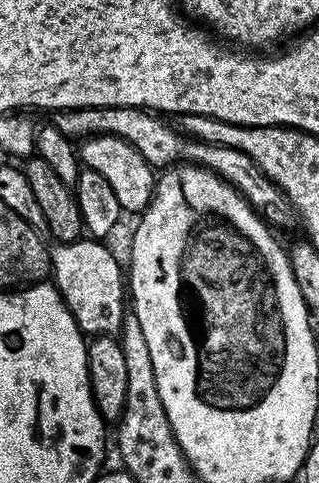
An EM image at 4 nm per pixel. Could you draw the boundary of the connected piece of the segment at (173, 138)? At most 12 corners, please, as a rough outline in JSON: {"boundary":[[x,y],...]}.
{"boundary":[[138,106],[56,113],[66,138],[112,134],[153,168],[194,164],[231,183],[263,221],[296,225],[291,201],[237,148],[189,138]]}

